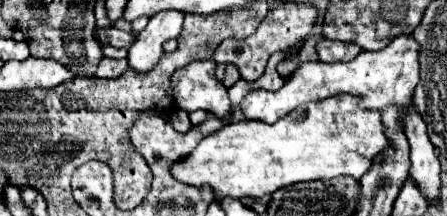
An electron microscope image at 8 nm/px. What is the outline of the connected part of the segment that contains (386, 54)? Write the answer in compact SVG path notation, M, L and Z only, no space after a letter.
M397 36L383 50L361 52L351 62L335 62L335 64L303 62L287 76L287 82L279 90L275 92L263 90L263 88L249 90L241 102L243 116L245 120L259 120L259 122L273 124L301 104L319 102L337 94L351 94L359 98L359 106L367 110L379 110L393 102L399 106L407 106L419 82L417 52L419 52L419 46L417 42L413 42L411 36Z

